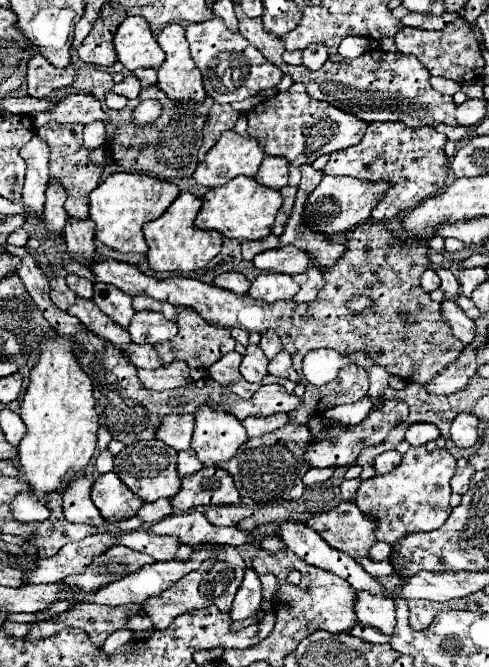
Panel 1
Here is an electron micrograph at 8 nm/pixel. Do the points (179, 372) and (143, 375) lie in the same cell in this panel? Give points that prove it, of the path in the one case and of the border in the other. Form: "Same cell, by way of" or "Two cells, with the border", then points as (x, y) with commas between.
Same cell, by way of (166, 375), (159, 381)

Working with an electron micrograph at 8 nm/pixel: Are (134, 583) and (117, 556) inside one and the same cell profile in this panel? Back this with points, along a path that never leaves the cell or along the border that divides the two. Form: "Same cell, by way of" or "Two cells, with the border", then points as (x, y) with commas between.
Two cells, with the border (70, 592), (97, 592), (104, 585), (112, 584), (136, 572), (139, 568), (147, 564), (153, 564), (156, 561)

